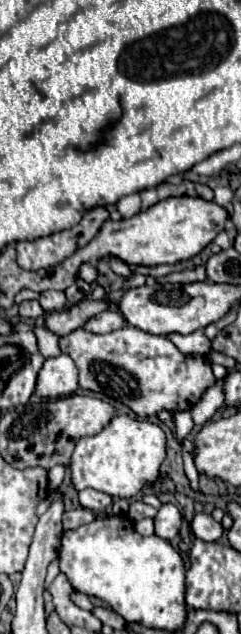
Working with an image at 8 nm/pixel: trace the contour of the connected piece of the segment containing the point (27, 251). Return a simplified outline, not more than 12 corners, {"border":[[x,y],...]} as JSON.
{"border":[[95,207],[79,225],[17,243],[25,271],[55,267],[85,247],[109,219]]}

